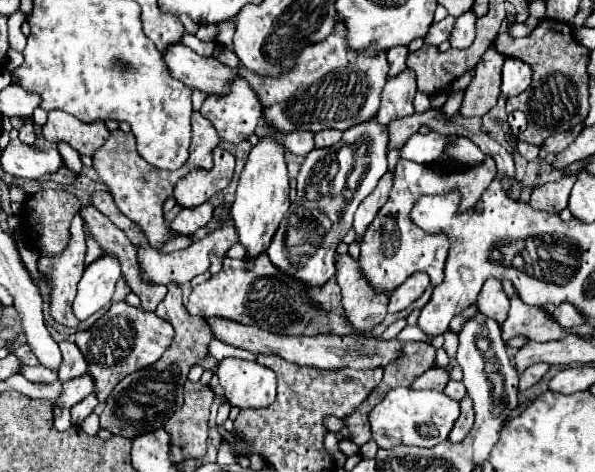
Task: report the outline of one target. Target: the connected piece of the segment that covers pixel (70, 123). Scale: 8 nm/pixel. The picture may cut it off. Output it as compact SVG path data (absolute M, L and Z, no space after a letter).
M50 111L48 123L42 127L42 131L50 143L66 141L80 155L90 155L90 157L94 155L96 149L104 145L108 137L108 129L104 121L82 123L64 111Z

